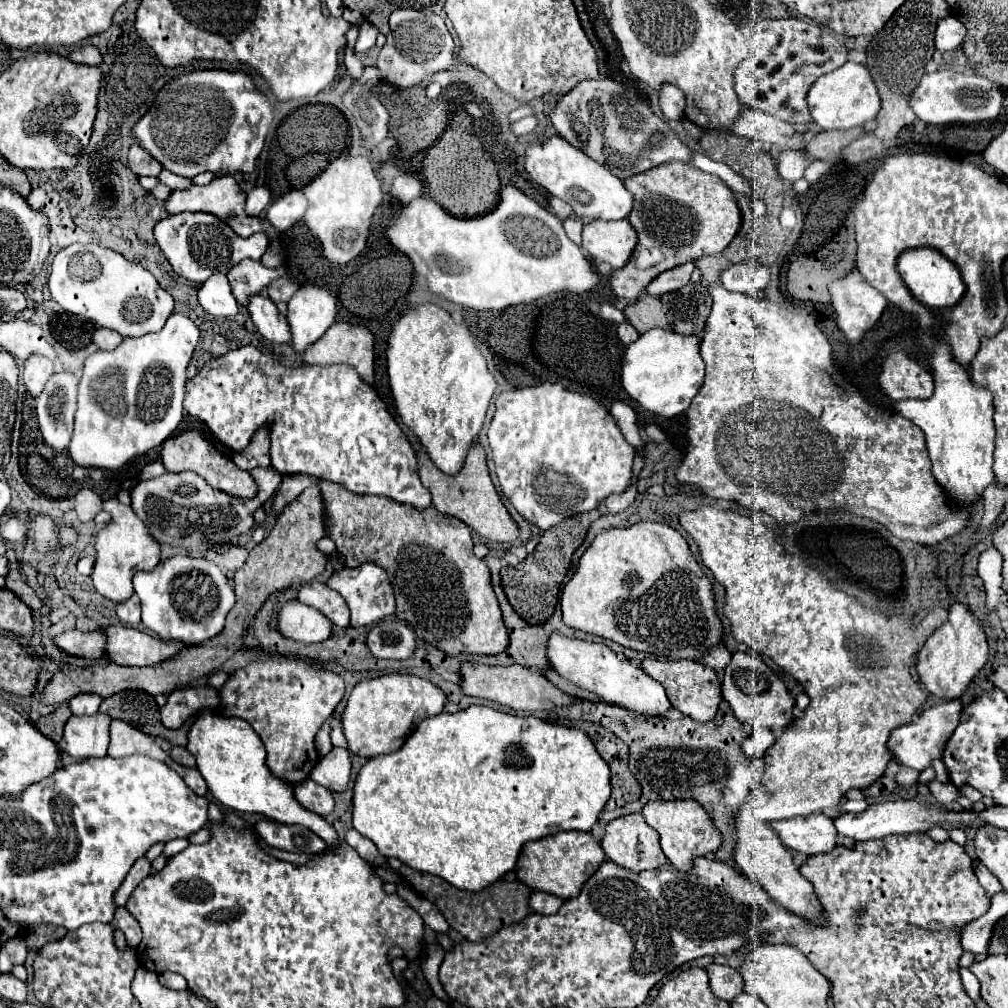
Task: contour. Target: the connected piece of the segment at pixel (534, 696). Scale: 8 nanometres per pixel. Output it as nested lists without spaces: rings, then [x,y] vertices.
[[[463,663],[461,665],[461,675],[463,675],[463,691],[467,695],[487,699],[499,705],[505,705],[515,711],[551,711],[555,707],[567,707],[575,705],[579,701],[577,695],[565,693],[557,689],[553,683],[547,681],[545,675],[531,671],[523,665],[507,665],[507,667],[491,667],[491,665],[479,665],[479,663]]]

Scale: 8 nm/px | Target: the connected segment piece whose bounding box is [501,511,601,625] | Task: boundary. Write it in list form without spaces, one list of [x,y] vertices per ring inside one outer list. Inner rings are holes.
[[[589,511],[589,513],[581,513],[581,515],[573,515],[573,517],[565,519],[561,525],[555,525],[541,535],[541,541],[537,543],[535,551],[525,561],[521,561],[515,567],[501,569],[501,587],[503,587],[511,607],[525,621],[531,621],[533,625],[545,623],[553,615],[555,605],[557,605],[557,595],[561,591],[563,579],[565,579],[569,563],[571,563],[571,555],[583,543],[583,537],[585,537],[589,525],[599,515],[601,515],[599,511]]]

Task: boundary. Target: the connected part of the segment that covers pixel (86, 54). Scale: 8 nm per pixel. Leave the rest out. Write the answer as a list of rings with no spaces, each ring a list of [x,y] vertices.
[[[83,45],[83,47],[75,49],[75,51],[71,51],[69,61],[79,63],[79,65],[99,65],[101,63],[101,53],[93,45]]]

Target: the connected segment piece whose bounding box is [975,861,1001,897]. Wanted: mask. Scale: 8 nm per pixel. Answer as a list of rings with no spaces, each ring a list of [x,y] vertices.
[[[975,861],[975,873],[977,873],[977,877],[979,877],[979,883],[981,883],[981,887],[985,889],[985,893],[991,897],[991,895],[995,895],[997,891],[1001,891],[1001,883],[989,873],[989,869],[985,869],[985,865],[981,865],[979,861]]]

